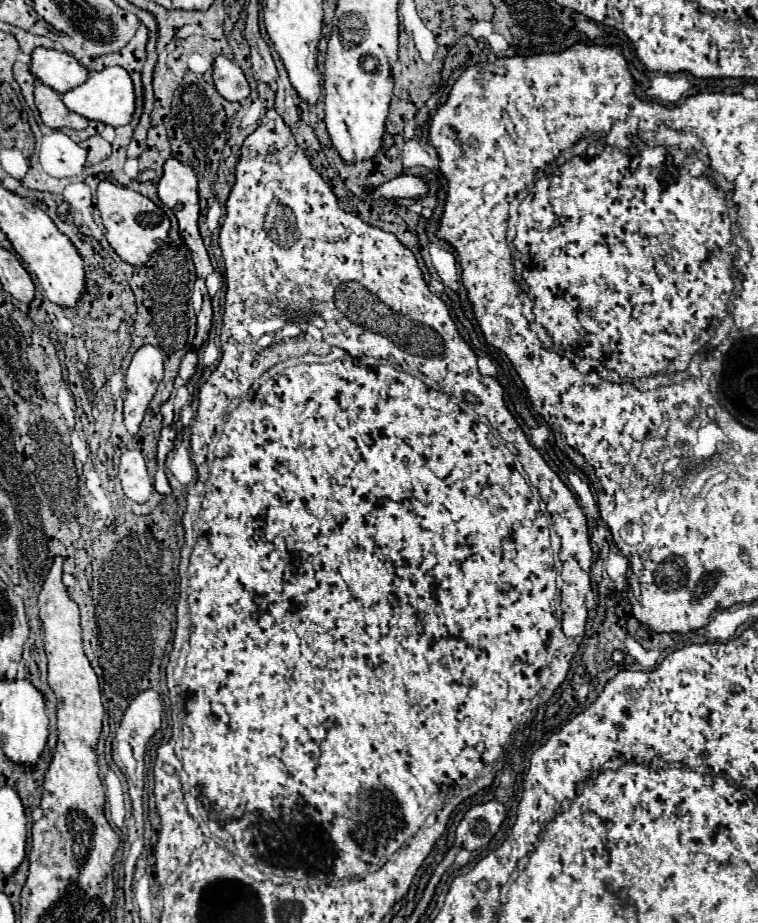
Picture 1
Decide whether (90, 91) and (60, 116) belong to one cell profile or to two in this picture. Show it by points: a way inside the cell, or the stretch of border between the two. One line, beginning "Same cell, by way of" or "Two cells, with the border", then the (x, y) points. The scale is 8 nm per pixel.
Two cells, with the border (61, 94), (64, 105), (70, 111), (89, 119), (89, 122)

